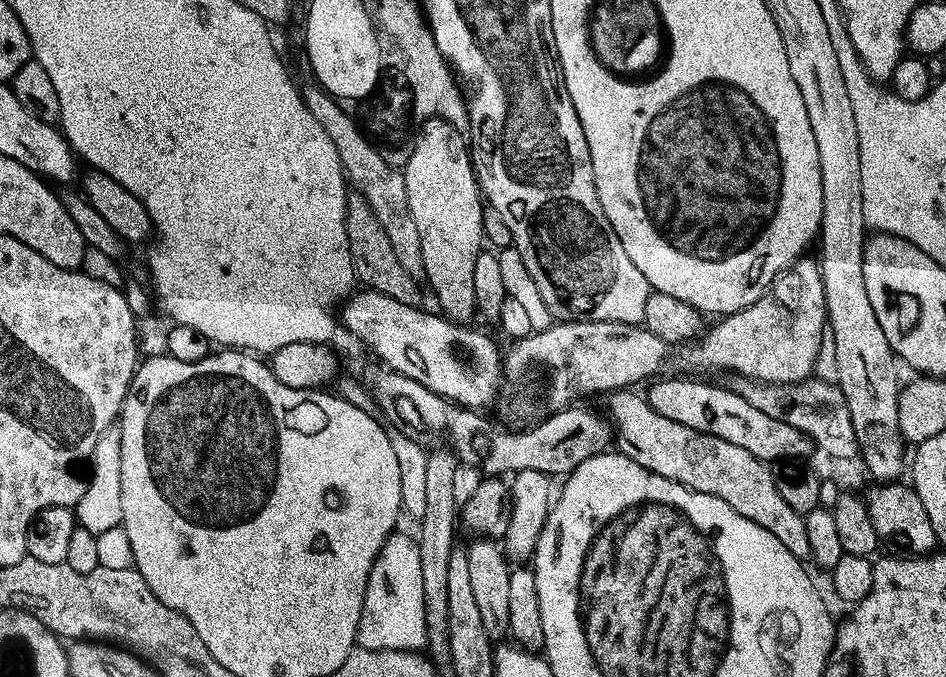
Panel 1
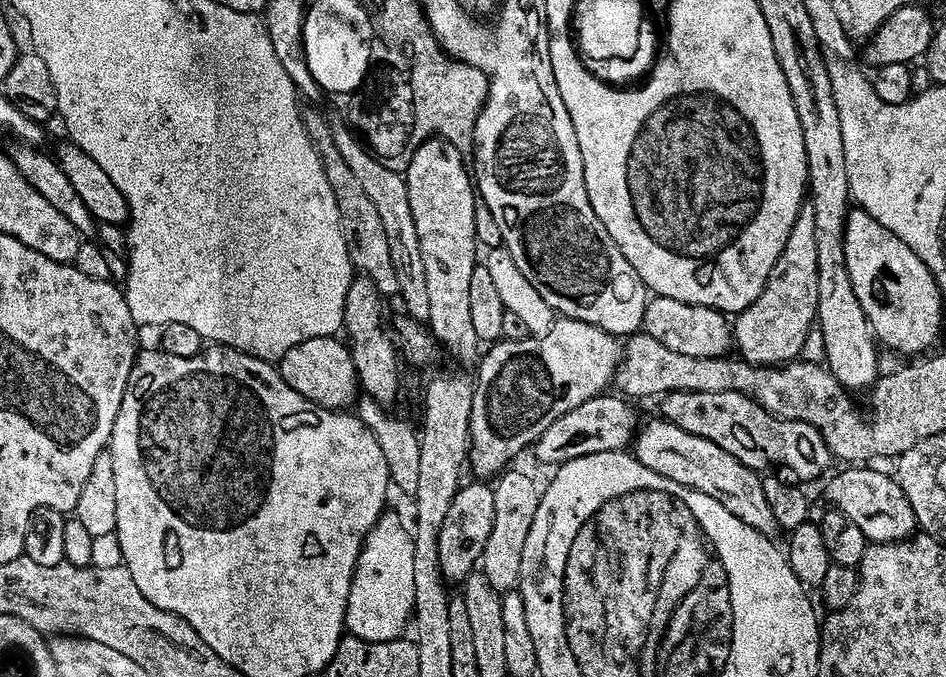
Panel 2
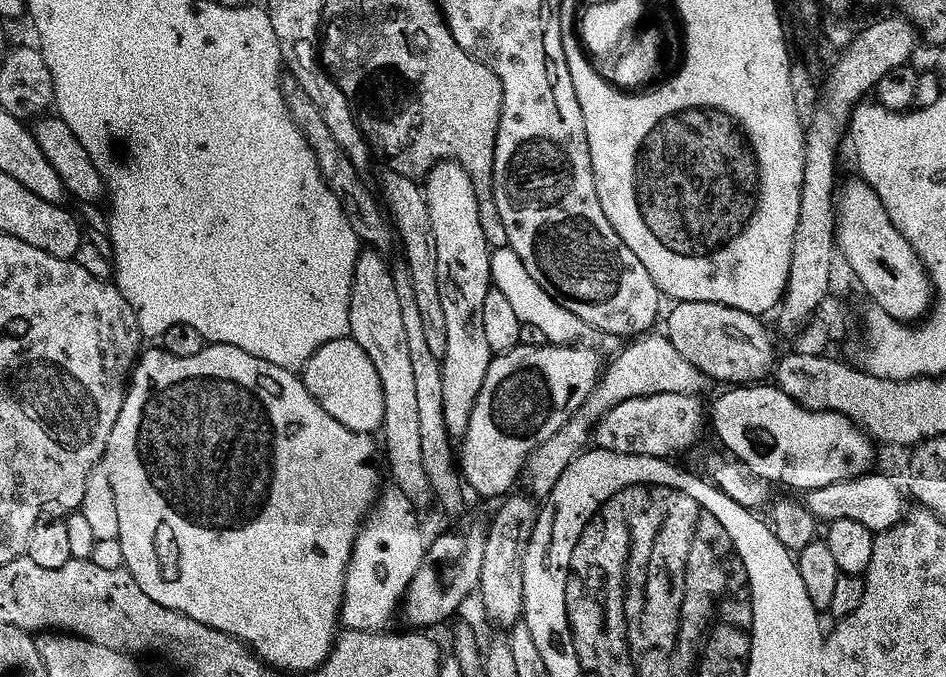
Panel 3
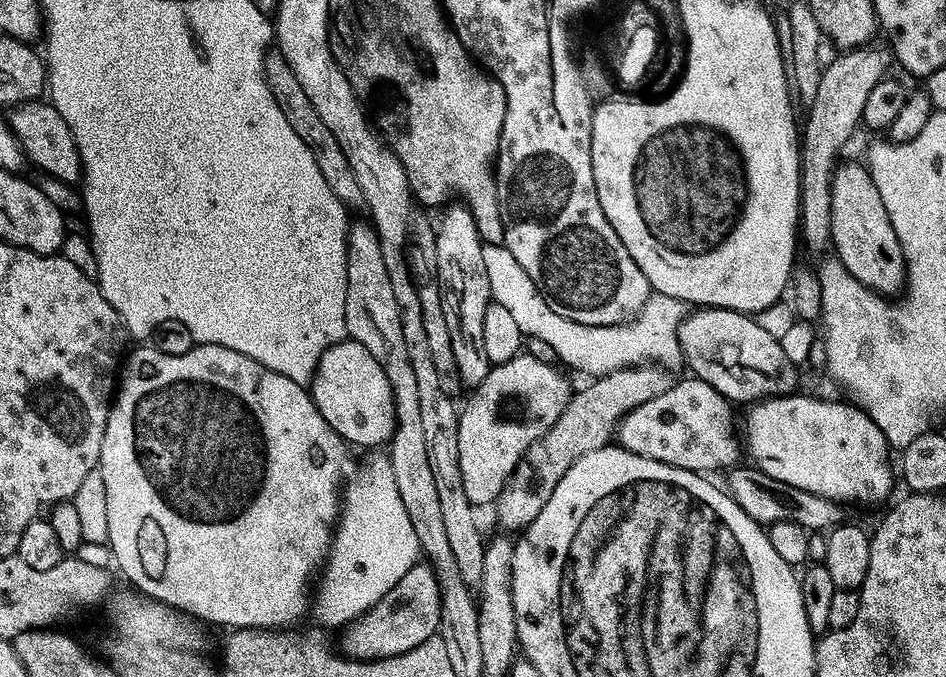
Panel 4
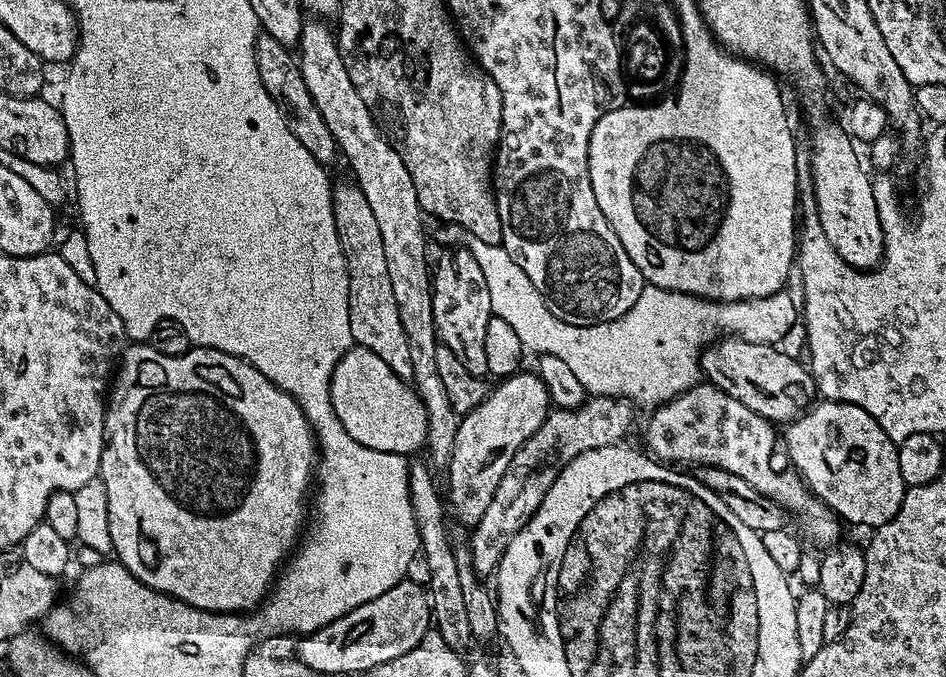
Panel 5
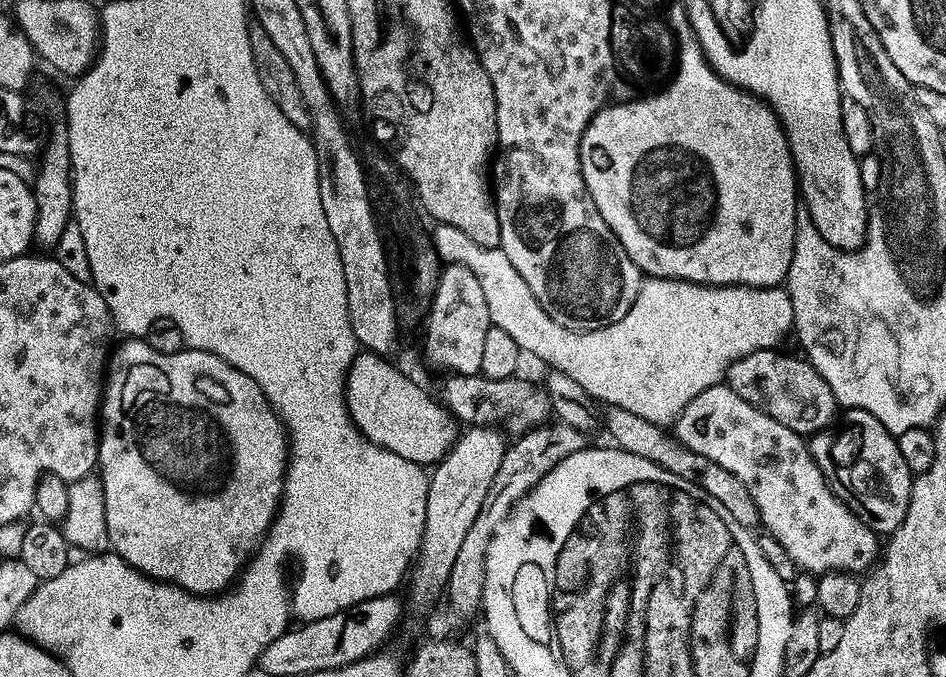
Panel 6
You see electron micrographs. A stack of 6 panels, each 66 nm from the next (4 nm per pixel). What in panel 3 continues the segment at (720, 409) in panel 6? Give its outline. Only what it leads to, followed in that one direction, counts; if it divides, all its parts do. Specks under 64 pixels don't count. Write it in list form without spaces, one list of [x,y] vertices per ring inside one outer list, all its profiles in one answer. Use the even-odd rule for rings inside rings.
[[[659,392],[618,402],[612,408],[599,413],[594,424],[595,447],[608,452],[621,452],[631,456],[659,456],[672,458],[675,452],[684,452],[700,436],[700,427],[706,424],[706,408],[700,405],[701,397],[690,392]]]

